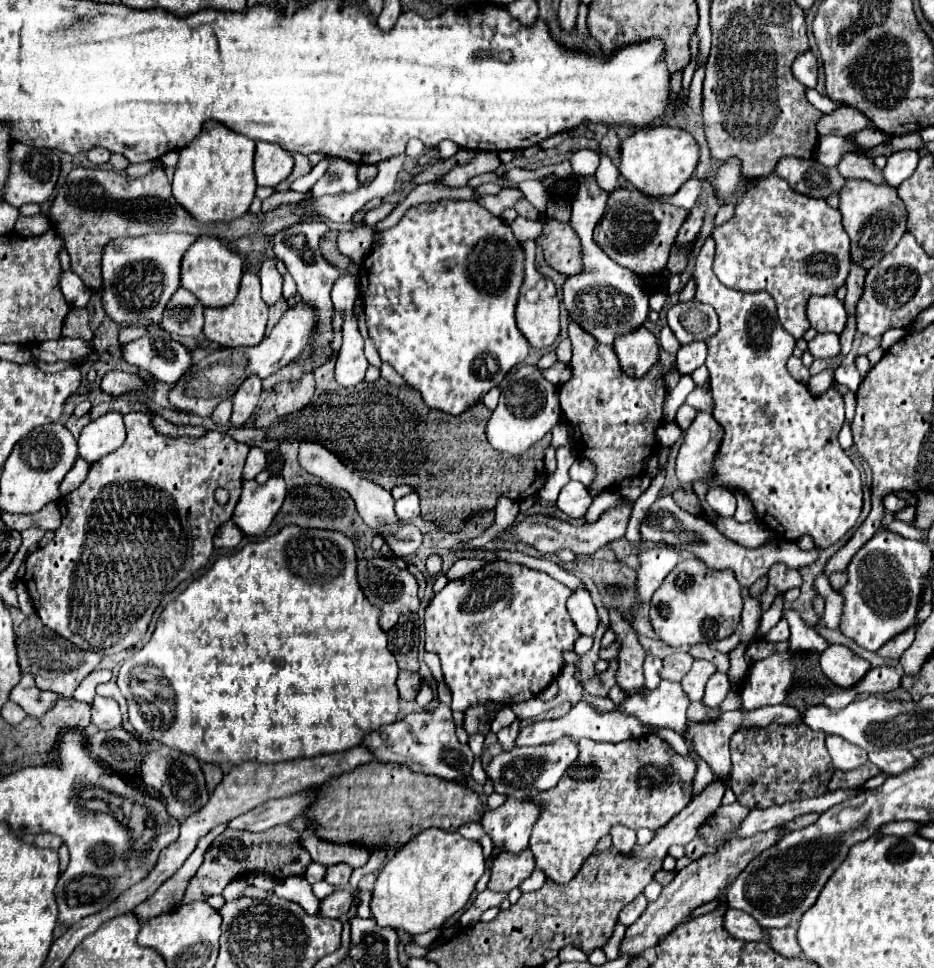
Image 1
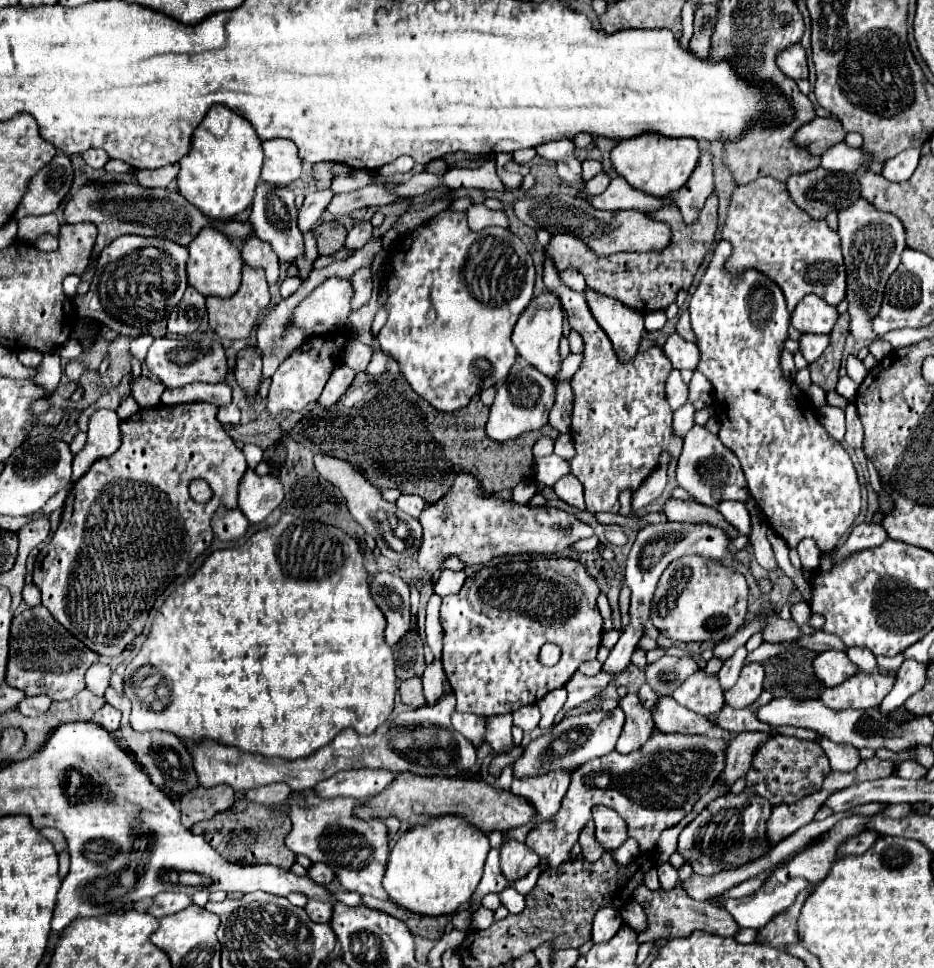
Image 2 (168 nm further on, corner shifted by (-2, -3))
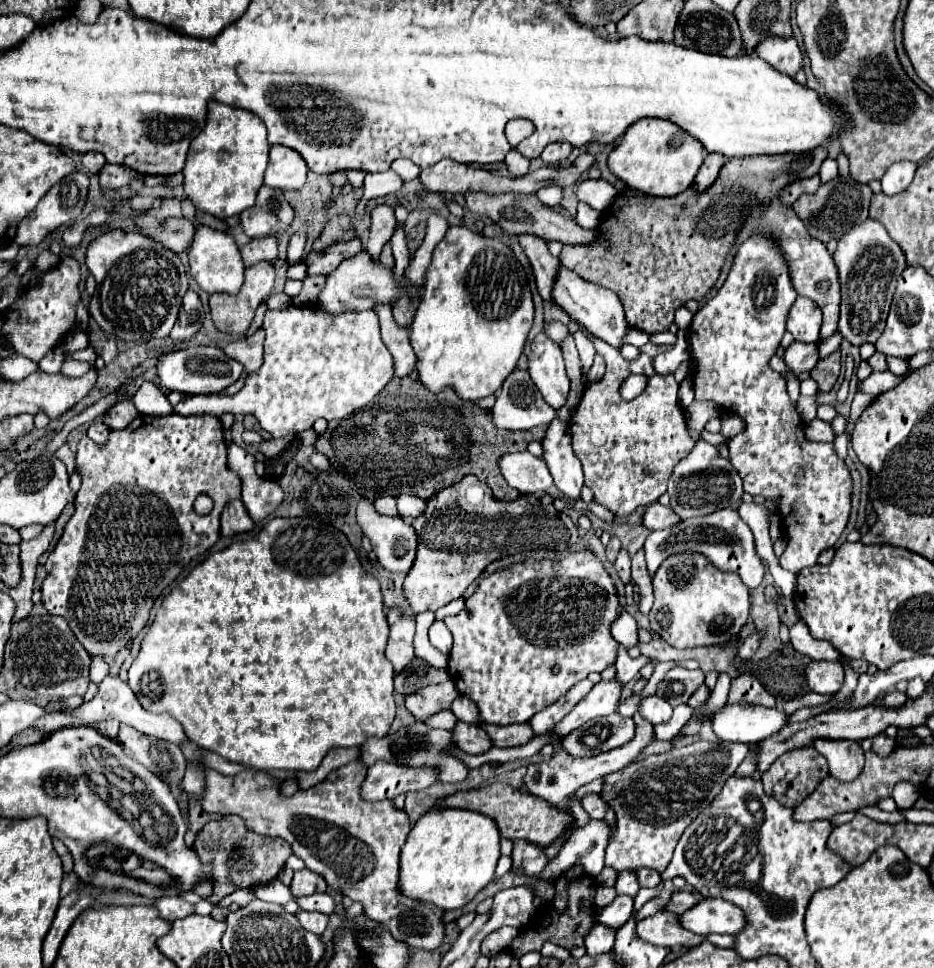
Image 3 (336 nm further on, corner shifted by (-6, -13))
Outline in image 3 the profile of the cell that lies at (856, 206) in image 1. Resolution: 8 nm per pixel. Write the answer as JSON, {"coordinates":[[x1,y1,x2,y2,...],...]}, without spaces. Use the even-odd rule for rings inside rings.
{"coordinates":[[866,219,850,233,844,233,838,241,834,261,840,273,842,287,842,305,840,305,840,325,838,331,852,345,876,343,886,327,888,309,896,289,896,281,906,269,906,257,900,245,886,233,880,221]]}

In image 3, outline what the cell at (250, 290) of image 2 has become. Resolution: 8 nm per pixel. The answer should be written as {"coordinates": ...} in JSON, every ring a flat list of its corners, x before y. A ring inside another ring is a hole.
{"coordinates":[[258,263,246,269,246,281,238,295,210,295,210,313,218,331,244,337,258,305,270,295,274,267]]}

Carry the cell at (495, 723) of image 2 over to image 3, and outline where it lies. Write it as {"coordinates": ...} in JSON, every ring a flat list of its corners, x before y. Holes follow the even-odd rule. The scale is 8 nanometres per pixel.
{"coordinates":[[458,721,456,729,452,731,454,733,454,739,458,743,458,747,470,755,482,755,486,753,492,745,492,739,488,737,488,733,482,729,482,727,476,727,476,725,468,725,468,723,462,723]]}

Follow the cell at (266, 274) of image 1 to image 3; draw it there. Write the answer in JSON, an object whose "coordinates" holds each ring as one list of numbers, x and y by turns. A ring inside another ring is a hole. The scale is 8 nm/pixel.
{"coordinates":[[262,237,262,239,252,239,250,243,246,243,242,249,242,261,246,267,256,265,260,261,266,261,270,265,274,265,278,261,278,247,276,247,276,239,274,237]]}

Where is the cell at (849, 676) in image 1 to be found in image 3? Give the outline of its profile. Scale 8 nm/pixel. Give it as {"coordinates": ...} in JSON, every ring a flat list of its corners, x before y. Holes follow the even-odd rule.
{"coordinates":[[812,661,806,667,806,681,814,693,834,695,844,683,844,667,840,661]]}

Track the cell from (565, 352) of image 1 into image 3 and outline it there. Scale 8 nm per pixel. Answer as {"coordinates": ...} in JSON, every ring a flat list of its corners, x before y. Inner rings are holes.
{"coordinates":[[574,331,574,333,572,333,572,337,574,337,576,349,578,349,580,361,582,361,582,384,584,385,584,389,586,389,586,387,590,384,590,381,586,379,586,371,590,369,590,365,592,365,592,361,594,361,596,349,594,349,592,341,590,341,584,333]]}

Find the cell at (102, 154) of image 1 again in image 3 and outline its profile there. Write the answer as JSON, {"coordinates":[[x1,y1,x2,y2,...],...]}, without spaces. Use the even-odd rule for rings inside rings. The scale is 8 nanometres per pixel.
{"coordinates":[[86,153,82,155,82,163,90,173,98,173,106,165,106,159,102,153]]}

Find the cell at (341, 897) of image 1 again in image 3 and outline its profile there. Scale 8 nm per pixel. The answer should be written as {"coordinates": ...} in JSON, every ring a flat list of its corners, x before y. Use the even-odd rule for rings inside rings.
{"coordinates":[[300,909,296,913,296,917,298,917,298,921,302,923,302,927,306,931,312,931,316,935,322,935,324,929,326,929,326,925,328,925,328,917,322,915,322,913,308,913,308,911,302,911]]}

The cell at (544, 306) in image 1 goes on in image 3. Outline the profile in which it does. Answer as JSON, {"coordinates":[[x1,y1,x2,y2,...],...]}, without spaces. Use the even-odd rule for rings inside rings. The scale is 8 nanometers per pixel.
{"coordinates":[[544,329,530,343,528,373,540,389,544,401,554,409,560,409,566,401,570,383,564,369,562,349,556,341,546,335]]}

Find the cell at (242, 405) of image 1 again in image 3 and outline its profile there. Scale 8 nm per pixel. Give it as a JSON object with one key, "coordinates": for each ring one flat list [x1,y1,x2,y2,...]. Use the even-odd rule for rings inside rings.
{"coordinates":[[258,329,254,335,226,345,224,353,236,359,244,367,244,373,254,373,260,369,264,361,262,347,264,347,264,329]]}

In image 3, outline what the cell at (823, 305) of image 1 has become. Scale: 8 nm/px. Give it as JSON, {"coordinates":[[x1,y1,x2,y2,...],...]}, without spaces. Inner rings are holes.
{"coordinates":[[798,297,788,313,788,331,796,341,818,343,820,341,820,325,822,311,808,297]]}

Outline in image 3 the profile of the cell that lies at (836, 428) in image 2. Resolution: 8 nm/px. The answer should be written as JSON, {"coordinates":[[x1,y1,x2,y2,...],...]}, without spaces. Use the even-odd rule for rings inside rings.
{"coordinates":[[814,419,810,423,804,425,804,433,808,439,812,441,826,441,826,443,832,443,836,439,834,431,832,431,832,425,828,421,822,421,822,419]]}

